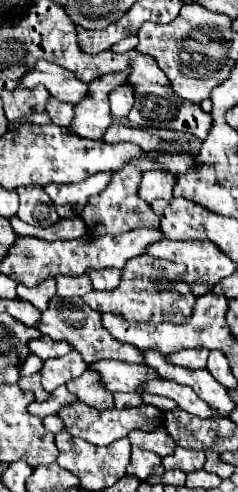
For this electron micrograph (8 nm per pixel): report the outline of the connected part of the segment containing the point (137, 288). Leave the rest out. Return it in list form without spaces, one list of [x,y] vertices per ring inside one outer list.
[[[138,255],[126,261],[122,269],[122,283],[114,291],[90,291],[90,295],[84,295],[84,301],[98,313],[118,313],[130,321],[188,323],[196,295],[184,281],[184,273],[186,265],[182,263],[156,259],[152,255]]]

